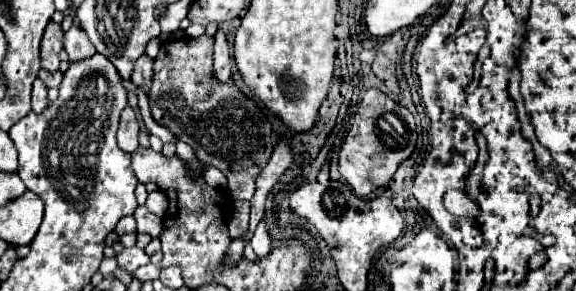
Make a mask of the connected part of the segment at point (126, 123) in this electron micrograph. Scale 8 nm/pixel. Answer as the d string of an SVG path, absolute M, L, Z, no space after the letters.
M127 105L123 111L121 111L121 123L119 123L119 131L117 131L117 141L119 141L119 147L127 153L133 153L133 149L139 147L139 123L137 123L137 117L135 117L135 111L131 105Z

